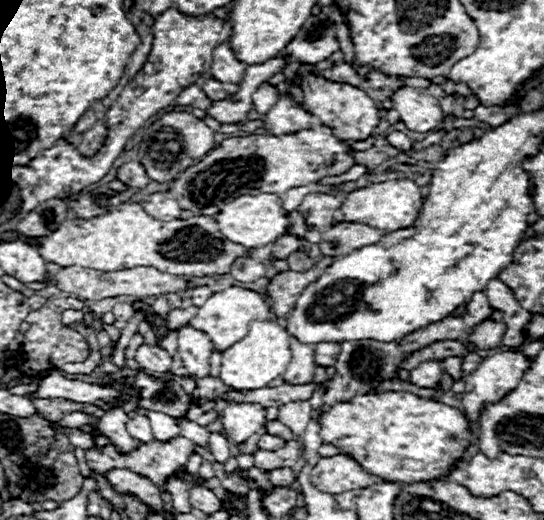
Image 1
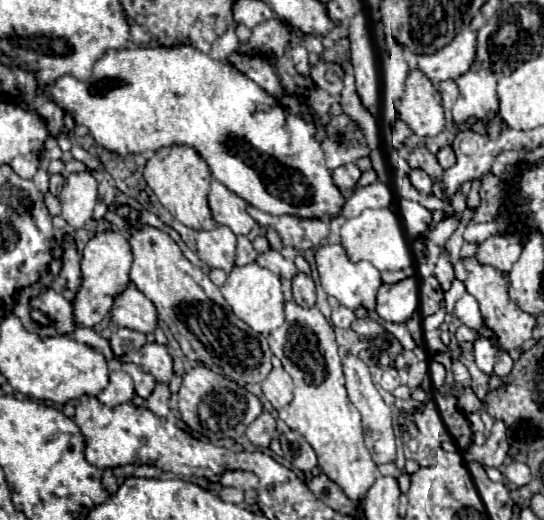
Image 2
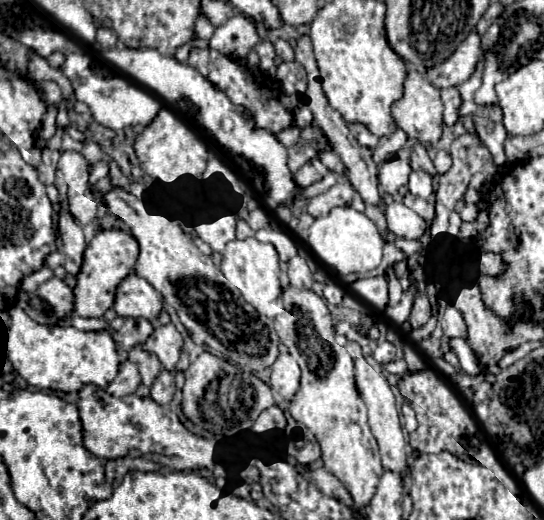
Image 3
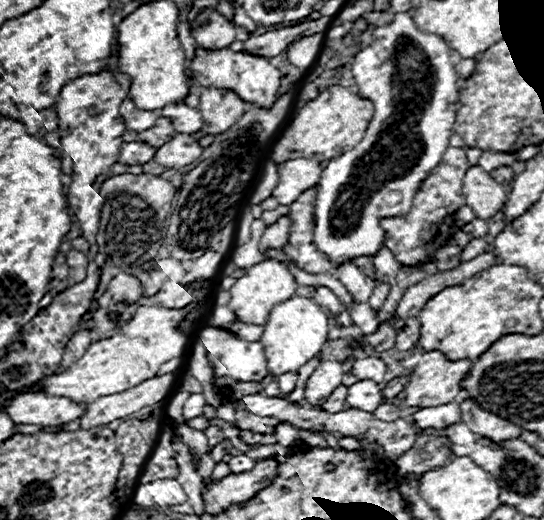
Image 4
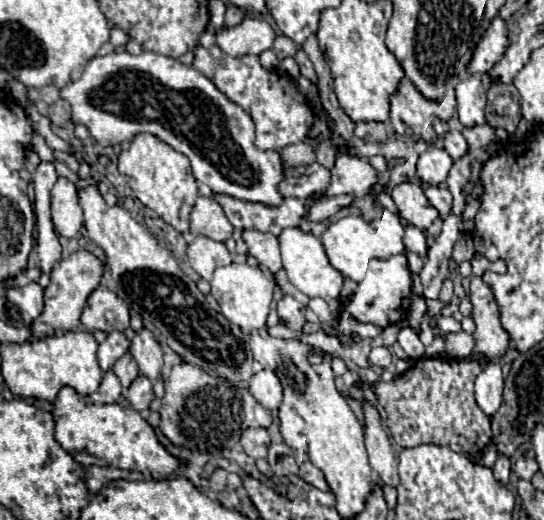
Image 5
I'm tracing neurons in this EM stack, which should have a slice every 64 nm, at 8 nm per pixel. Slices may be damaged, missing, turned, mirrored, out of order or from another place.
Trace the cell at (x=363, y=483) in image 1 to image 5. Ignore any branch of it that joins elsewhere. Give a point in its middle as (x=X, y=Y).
(x=412, y=114)

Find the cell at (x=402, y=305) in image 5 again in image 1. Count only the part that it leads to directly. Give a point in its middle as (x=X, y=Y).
(x=194, y=348)

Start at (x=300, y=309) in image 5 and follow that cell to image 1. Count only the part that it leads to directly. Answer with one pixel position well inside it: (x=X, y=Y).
(x=245, y=270)

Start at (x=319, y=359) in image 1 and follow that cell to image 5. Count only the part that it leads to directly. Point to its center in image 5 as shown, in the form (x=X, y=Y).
(x=317, y=180)

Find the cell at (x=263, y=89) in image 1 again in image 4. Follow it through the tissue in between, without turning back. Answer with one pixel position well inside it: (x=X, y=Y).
(x=186, y=121)

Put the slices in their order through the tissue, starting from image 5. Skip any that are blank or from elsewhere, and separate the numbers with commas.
5, 4, 3, 2, 1

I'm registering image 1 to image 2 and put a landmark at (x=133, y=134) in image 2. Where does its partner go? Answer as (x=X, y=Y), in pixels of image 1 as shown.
(x=453, y=180)

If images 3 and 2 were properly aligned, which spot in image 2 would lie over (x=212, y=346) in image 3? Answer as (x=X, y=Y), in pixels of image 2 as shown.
(x=204, y=358)

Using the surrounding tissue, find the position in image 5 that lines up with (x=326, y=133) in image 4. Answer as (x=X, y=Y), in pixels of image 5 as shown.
(x=170, y=181)

